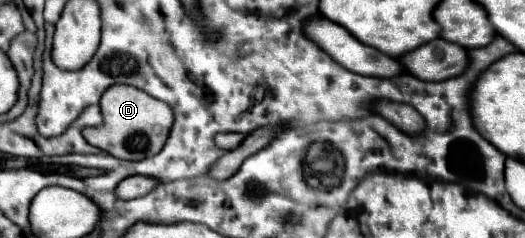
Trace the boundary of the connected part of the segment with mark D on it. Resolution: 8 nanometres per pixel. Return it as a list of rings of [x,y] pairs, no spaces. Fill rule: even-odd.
[[[130,85],[108,87],[100,99],[100,107],[102,107],[102,115],[104,115],[104,125],[84,129],[82,131],[84,139],[90,145],[94,145],[118,159],[142,161],[146,157],[160,153],[160,149],[164,147],[168,133],[174,125],[174,113],[166,103],[162,103],[162,101],[150,97],[146,91],[142,91],[138,87],[130,87]]]

